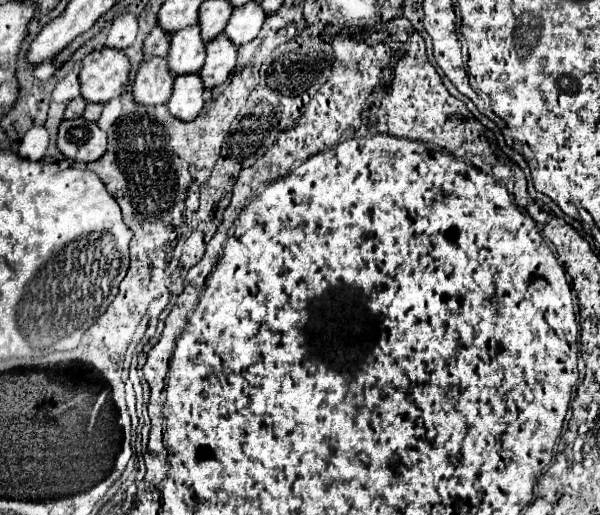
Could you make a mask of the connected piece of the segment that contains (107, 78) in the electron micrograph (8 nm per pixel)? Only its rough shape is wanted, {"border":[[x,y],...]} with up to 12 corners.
{"border":[[94,50],[82,60],[80,90],[106,104],[130,82],[122,50]]}

